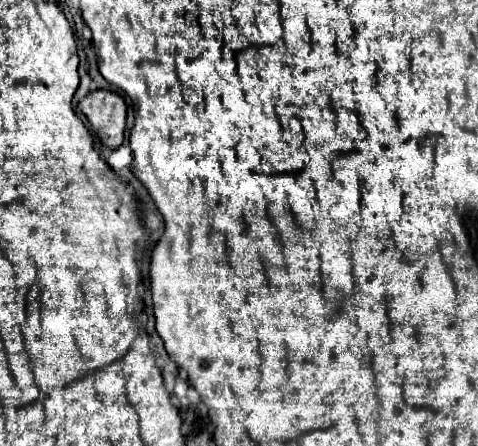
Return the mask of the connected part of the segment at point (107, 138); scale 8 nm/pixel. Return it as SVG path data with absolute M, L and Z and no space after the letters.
M98 89L80 99L78 107L88 117L92 129L106 147L118 149L122 145L126 129L126 103L120 95Z

